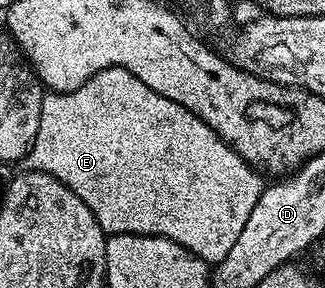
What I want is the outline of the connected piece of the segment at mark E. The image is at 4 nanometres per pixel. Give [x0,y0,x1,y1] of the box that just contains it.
[27,66,263,264]

